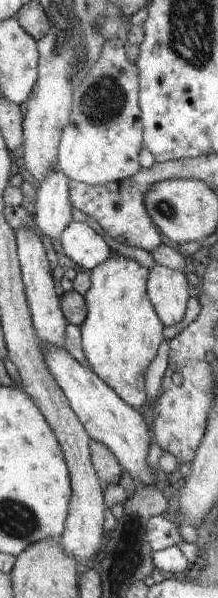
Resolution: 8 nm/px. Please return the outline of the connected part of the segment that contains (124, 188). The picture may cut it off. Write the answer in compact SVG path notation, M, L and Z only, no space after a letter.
M130 179L93 187L78 181L69 182L69 199L78 212L91 216L116 242L142 248L150 254L162 244L163 234L153 225L144 206L144 194L132 187Z

